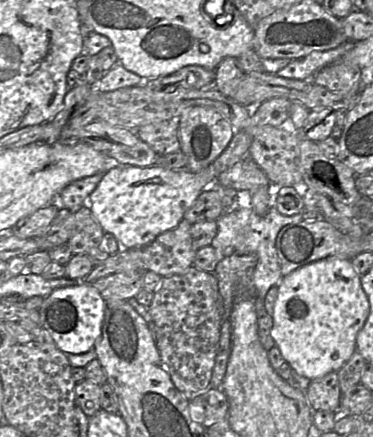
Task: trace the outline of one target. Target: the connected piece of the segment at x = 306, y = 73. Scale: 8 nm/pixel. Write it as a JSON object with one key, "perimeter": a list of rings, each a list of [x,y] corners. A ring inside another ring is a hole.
{"perimeter":[[[347,41],[337,48],[315,51],[302,58],[293,59],[276,74],[284,78],[310,79],[321,68],[340,60],[341,57],[354,47],[355,43],[354,41]]]}

